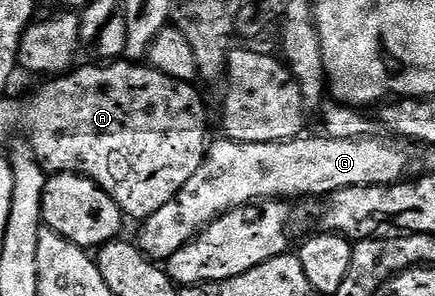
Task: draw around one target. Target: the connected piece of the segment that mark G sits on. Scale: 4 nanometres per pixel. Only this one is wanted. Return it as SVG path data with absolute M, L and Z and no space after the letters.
M299 135L276 143L244 143L211 140L206 158L196 167L196 175L180 187L171 201L156 215L141 222L136 244L151 261L165 263L180 247L194 240L217 217L231 209L242 209L263 199L322 197L339 193L344 187L396 185L407 176L410 161L398 145L378 137L306 137Z

